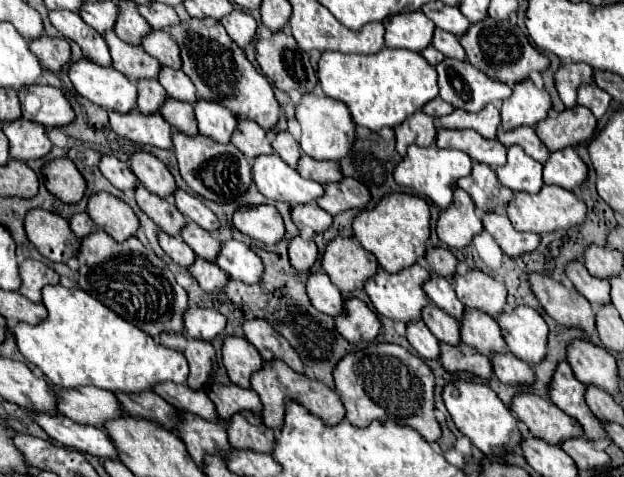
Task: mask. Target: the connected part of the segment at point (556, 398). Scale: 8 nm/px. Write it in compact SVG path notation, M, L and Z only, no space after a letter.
M559 362L559 366L555 368L555 374L553 374L551 382L549 382L549 398L551 398L551 402L555 406L559 406L565 414L575 418L583 426L585 434L591 440L607 438L603 426L591 414L589 406L585 406L583 392L585 392L585 386L573 376L571 366L567 362Z

